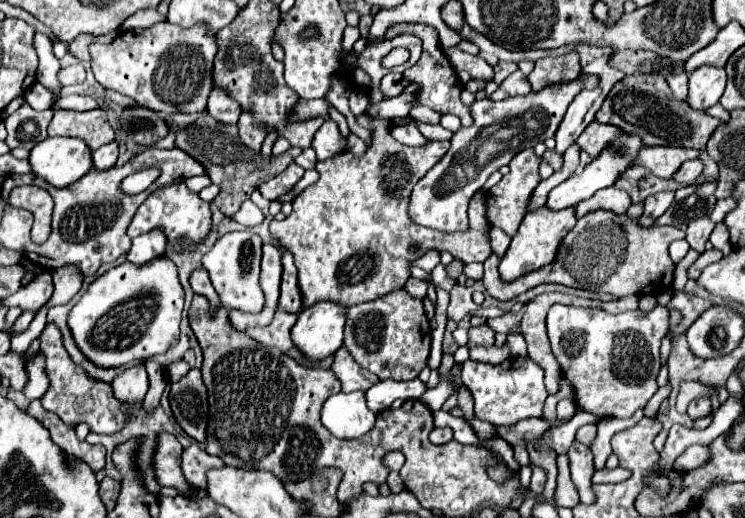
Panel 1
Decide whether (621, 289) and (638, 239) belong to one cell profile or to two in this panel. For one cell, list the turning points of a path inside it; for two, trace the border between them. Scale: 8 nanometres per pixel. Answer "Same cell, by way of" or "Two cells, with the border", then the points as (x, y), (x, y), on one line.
Same cell, by way of (628, 264)

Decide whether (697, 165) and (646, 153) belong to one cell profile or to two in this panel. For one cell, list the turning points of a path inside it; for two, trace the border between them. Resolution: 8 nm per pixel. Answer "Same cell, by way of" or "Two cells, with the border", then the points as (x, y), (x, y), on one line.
Two cells, with the border (673, 178), (673, 176), (675, 176), (675, 174), (679, 172), (680, 167), (686, 161), (692, 160), (693, 158), (698, 158)

